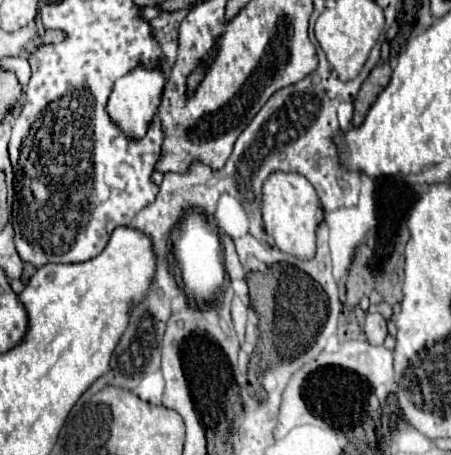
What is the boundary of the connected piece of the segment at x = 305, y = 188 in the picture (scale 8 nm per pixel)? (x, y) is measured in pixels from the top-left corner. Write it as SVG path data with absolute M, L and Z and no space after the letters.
M274 172L262 186L262 220L266 240L296 258L308 260L316 252L316 226L324 220L324 208L306 176L296 172Z

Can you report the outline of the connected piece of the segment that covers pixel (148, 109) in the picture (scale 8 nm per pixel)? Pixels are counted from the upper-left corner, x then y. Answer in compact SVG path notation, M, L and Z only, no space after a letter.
M138 64L134 70L130 70L126 76L118 78L112 86L110 98L106 102L106 112L110 114L110 120L126 134L130 140L140 140L146 136L150 122L156 116L156 110L160 106L162 90L166 84L166 76L162 70L156 70L158 64Z

